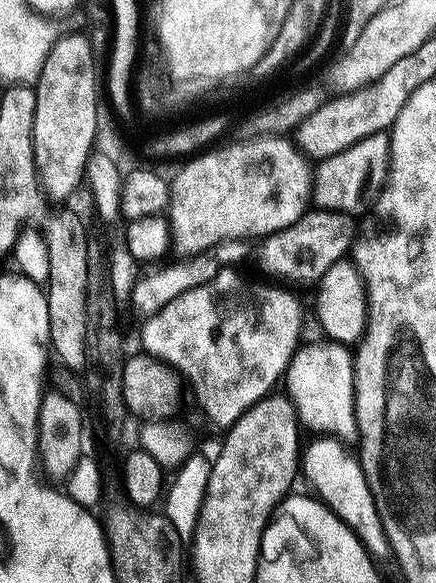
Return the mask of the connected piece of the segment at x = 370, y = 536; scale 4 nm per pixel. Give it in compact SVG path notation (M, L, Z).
M316 438L310 445L305 445L304 451L300 456L300 472L311 484L313 495L321 500L327 508L334 511L334 515L350 527L350 531L355 536L362 532L358 541L367 550L374 549L376 544L380 546L386 544L386 531L381 524L380 514L376 510L374 496L370 492L370 487L366 481L366 475L362 469L359 457L354 456L345 448L347 446L338 438Z

